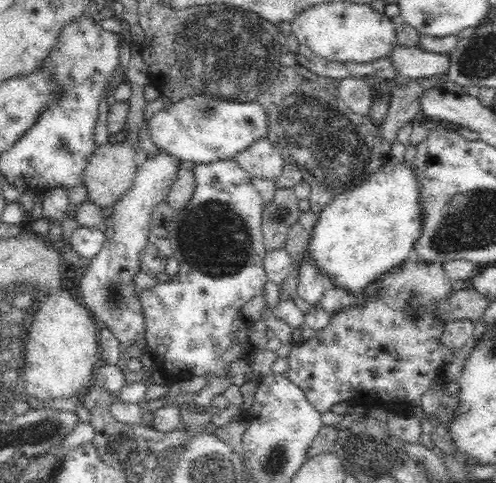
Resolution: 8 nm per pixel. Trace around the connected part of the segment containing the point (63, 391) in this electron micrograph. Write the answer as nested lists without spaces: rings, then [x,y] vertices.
[[[65,286],[58,290],[50,290],[41,298],[27,326],[30,332],[26,338],[26,368],[22,372],[25,398],[32,397],[44,403],[59,398],[81,397],[89,389],[100,362],[97,324],[91,312],[85,306],[76,303]]]

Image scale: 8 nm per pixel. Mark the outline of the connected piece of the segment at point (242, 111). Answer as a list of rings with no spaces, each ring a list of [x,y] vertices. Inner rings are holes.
[[[199,93],[180,98],[176,102],[168,101],[168,106],[165,109],[154,113],[150,119],[145,119],[144,128],[148,129],[150,139],[154,141],[158,150],[170,153],[181,162],[194,162],[197,165],[230,159],[236,152],[266,138],[269,132],[269,117],[266,115],[266,109],[257,100],[250,102],[228,101]]]

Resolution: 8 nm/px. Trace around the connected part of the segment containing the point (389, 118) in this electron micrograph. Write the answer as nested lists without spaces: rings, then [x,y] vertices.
[[[442,77],[418,78],[402,81],[402,85],[395,87],[392,92],[391,103],[385,118],[381,123],[381,139],[386,142],[396,142],[400,128],[407,123],[413,123],[416,114],[421,109],[419,96],[429,88],[434,88],[444,80]]]

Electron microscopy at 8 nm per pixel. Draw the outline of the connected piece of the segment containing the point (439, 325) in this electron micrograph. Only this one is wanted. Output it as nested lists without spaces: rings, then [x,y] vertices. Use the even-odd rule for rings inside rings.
[[[412,257],[406,259],[375,280],[368,288],[354,294],[364,296],[371,288],[381,288],[377,295],[366,299],[362,304],[335,311],[331,314],[332,320],[326,328],[316,331],[314,338],[293,346],[288,356],[290,368],[285,376],[290,383],[302,389],[310,405],[320,414],[330,411],[339,403],[359,402],[369,396],[392,402],[408,402],[412,406],[421,405],[424,392],[430,389],[439,373],[442,373],[454,358],[455,352],[447,350],[438,342],[445,323],[439,320],[434,309],[436,302],[442,302],[452,294],[452,283],[442,264],[426,263]]]

